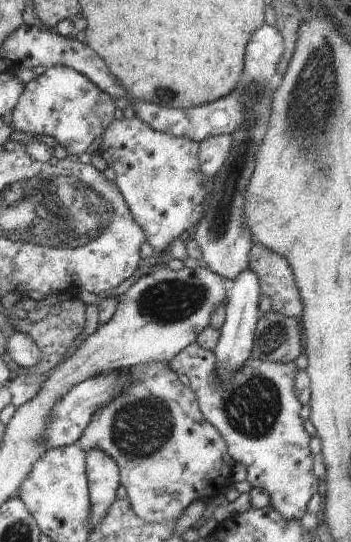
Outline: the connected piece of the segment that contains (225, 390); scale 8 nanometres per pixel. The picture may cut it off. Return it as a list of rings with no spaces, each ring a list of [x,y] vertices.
[[[197,341],[190,343],[170,362],[179,376],[189,377],[203,417],[219,432],[227,453],[245,465],[246,480],[270,497],[270,505],[286,520],[299,521],[308,512],[311,498],[323,489],[322,481],[313,475],[313,455],[309,450],[311,437],[299,416],[302,403],[295,395],[296,373],[293,362],[287,364],[249,358],[239,371],[223,382],[216,375],[213,351],[203,349]]]

